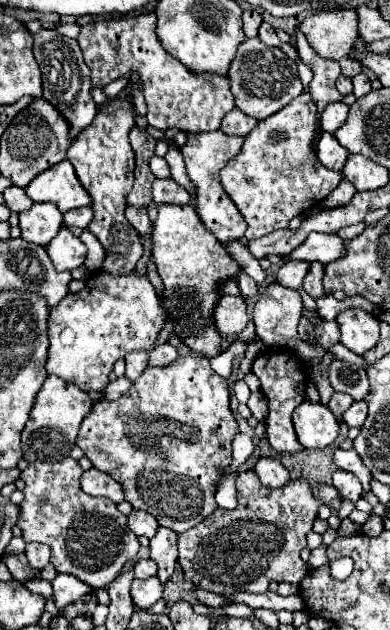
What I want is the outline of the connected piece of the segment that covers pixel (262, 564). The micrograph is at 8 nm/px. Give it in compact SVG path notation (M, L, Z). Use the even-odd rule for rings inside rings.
M248 470L248 472L238 474L238 478L236 478L236 490L238 490L238 506L236 506L234 510L218 508L218 510L212 512L212 516L208 516L208 520L202 520L196 528L192 528L192 530L188 530L188 532L184 532L184 534L178 536L178 552L180 552L178 562L180 562L182 570L184 570L184 578L190 580L192 584L204 588L204 590L214 592L214 594L232 594L232 592L266 592L266 590L268 590L268 584L270 584L272 580L276 580L276 582L300 584L300 580L308 574L308 566L306 566L306 562L300 560L300 550L306 548L306 534L312 530L312 524L314 524L314 520L316 520L316 516L318 516L318 506L320 506L318 500L314 498L314 492L312 492L310 482L304 480L304 478L298 478L298 480L290 480L290 482L284 484L282 488L272 490L272 488L264 488L264 486L260 484L258 476L256 476L252 470Z

